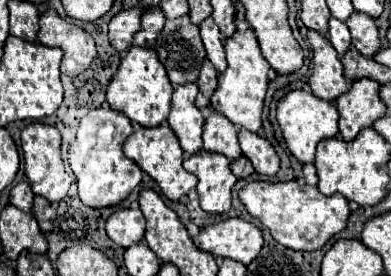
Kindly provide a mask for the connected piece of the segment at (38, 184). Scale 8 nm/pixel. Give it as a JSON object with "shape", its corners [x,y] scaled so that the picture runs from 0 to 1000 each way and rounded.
{"shape":[[[102,442],[72,449],[56,471],[56,543],[64,634],[77,652],[87,703],[113,710],[123,732],[153,732],[159,717],[169,717],[184,652],[179,652],[179,638],[164,609],[164,587],[159,587],[153,478],[138,457],[123,457],[123,449],[102,449]]]}

